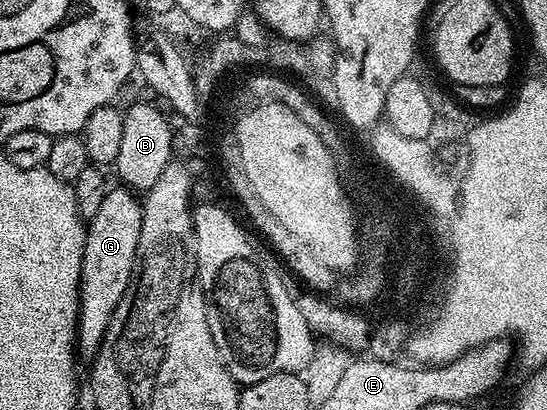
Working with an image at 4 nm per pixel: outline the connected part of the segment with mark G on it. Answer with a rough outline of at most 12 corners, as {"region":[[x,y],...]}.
{"region":[[106,192],[85,230],[77,348],[96,354],[137,265],[142,202]]}

